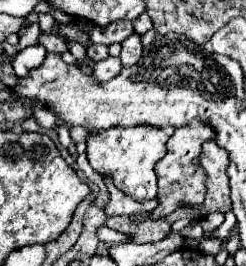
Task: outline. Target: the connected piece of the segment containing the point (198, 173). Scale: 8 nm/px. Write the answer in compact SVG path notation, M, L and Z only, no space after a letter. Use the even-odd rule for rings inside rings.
M189 122L189 126L181 126L175 130L175 134L167 142L167 154L157 162L157 180L159 180L159 206L153 210L153 220L163 218L169 212L177 210L181 204L199 206L205 198L205 170L199 162L201 144L207 140L213 140L213 126L203 122Z

